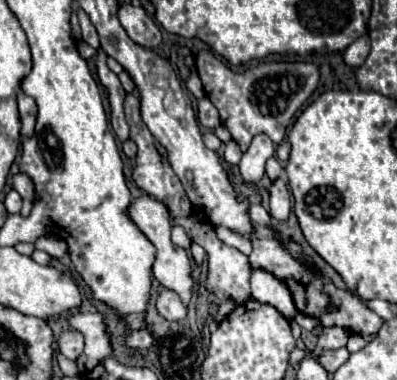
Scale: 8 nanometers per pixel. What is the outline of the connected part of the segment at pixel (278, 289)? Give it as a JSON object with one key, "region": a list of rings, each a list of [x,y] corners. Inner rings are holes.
{"region":[[[251,268],[249,284],[251,284],[251,294],[257,302],[275,306],[287,320],[291,320],[297,314],[297,308],[293,304],[293,298],[287,286],[279,278],[275,278],[271,272],[261,268]]]}

